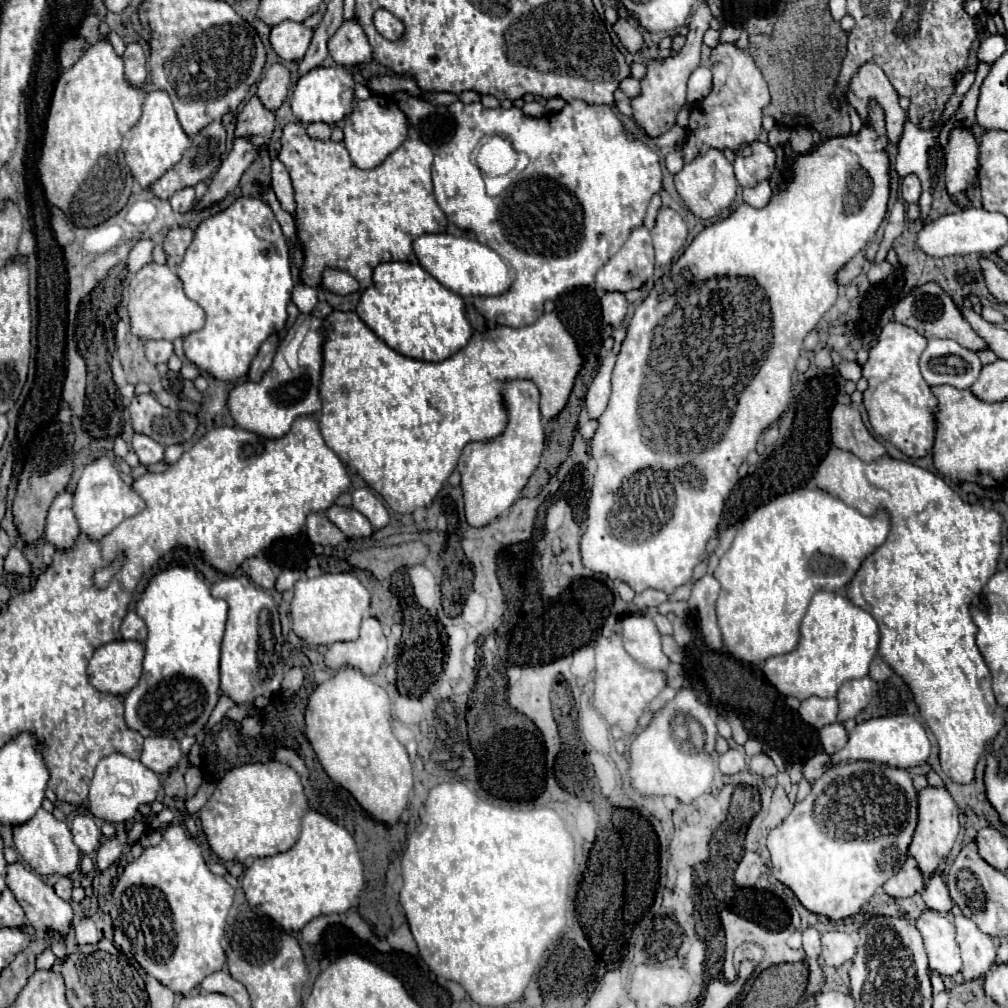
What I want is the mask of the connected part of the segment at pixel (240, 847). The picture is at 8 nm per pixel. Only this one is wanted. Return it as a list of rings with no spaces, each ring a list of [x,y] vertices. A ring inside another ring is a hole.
[[[270,760],[266,764],[246,764],[228,770],[224,778],[218,782],[208,802],[202,806],[200,822],[206,842],[218,858],[244,862],[246,858],[274,856],[292,848],[300,836],[300,822],[306,810],[308,810],[308,800],[304,796],[300,776],[288,764]]]

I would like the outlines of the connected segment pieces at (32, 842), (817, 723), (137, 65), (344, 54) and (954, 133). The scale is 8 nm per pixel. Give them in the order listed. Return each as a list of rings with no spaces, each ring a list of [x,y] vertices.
[[[40,808],[28,822],[14,826],[14,846],[20,854],[20,858],[42,876],[48,876],[54,872],[66,876],[66,874],[72,874],[74,870],[78,870],[78,866],[80,866],[80,850],[76,848],[74,840],[72,840],[70,828],[66,826],[66,822],[56,820],[44,808]]]
[[[812,696],[808,700],[804,700],[800,704],[800,716],[806,724],[814,726],[814,728],[824,728],[828,724],[834,724],[836,722],[836,716],[838,716],[838,700],[836,698],[818,698],[818,696]]]
[[[130,42],[126,46],[126,52],[124,52],[124,64],[126,64],[126,76],[128,76],[128,82],[132,84],[144,84],[146,80],[146,52],[144,52],[144,46],[140,42]]]
[[[328,40],[328,50],[334,62],[342,66],[368,64],[374,60],[374,50],[368,40]]]
[[[962,124],[950,130],[950,138],[944,146],[944,160],[948,194],[960,208],[968,208],[968,188],[978,182],[978,142],[972,128]]]

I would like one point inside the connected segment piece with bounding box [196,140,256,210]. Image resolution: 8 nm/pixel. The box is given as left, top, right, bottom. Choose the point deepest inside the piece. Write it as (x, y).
(224, 181)

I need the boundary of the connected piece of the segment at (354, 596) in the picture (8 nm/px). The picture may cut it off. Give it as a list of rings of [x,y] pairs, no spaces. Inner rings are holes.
[[[322,574],[318,578],[302,578],[294,586],[294,598],[290,606],[292,630],[298,638],[312,646],[352,642],[358,638],[358,628],[368,606],[370,592],[352,574]]]

